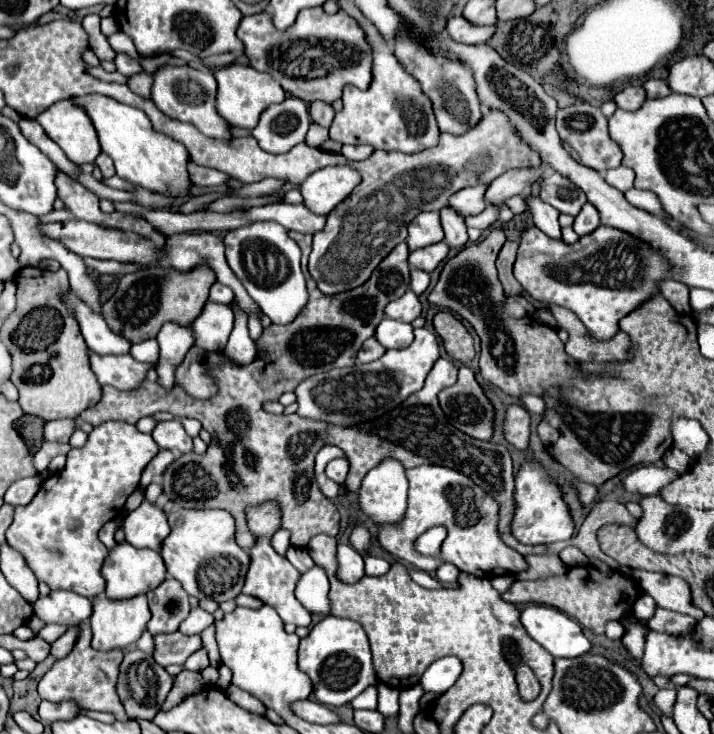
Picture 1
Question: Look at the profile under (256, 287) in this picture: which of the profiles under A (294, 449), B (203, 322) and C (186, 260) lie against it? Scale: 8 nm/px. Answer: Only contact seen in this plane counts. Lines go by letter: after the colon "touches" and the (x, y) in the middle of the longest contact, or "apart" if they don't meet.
A: touches (294, 319)
B: apart
C: touches (239, 279)

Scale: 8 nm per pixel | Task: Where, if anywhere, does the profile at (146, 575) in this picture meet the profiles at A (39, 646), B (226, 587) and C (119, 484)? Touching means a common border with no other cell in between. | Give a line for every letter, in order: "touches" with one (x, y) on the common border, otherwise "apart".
A: apart
B: touches (163, 562)
C: touches (101, 572)

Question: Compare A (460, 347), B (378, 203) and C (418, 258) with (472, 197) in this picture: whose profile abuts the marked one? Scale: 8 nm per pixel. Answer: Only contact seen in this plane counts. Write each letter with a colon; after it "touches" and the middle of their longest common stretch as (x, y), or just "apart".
A: apart
B: touches (465, 187)
C: apart

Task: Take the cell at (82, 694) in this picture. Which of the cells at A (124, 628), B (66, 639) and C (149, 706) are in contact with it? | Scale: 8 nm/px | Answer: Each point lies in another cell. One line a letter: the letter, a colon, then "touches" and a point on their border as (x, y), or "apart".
A: touches (98, 649)
B: touches (73, 646)
C: touches (117, 692)

